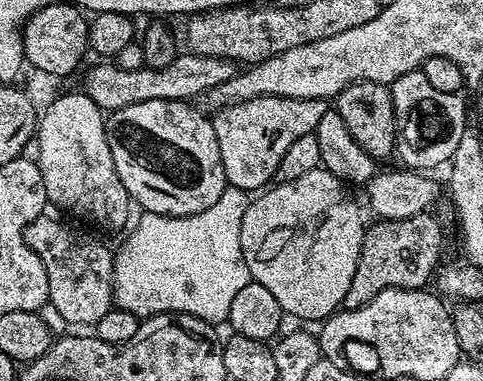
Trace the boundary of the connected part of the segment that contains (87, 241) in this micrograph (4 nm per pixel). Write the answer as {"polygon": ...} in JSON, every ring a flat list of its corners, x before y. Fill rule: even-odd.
{"polygon":[[45,214,34,218,24,231,24,241,33,248,46,266,48,283,48,303,58,310,61,321,67,324,88,324,95,326,98,318,114,306,112,299,113,249,108,249,96,236,79,232,60,220,51,220]]}

